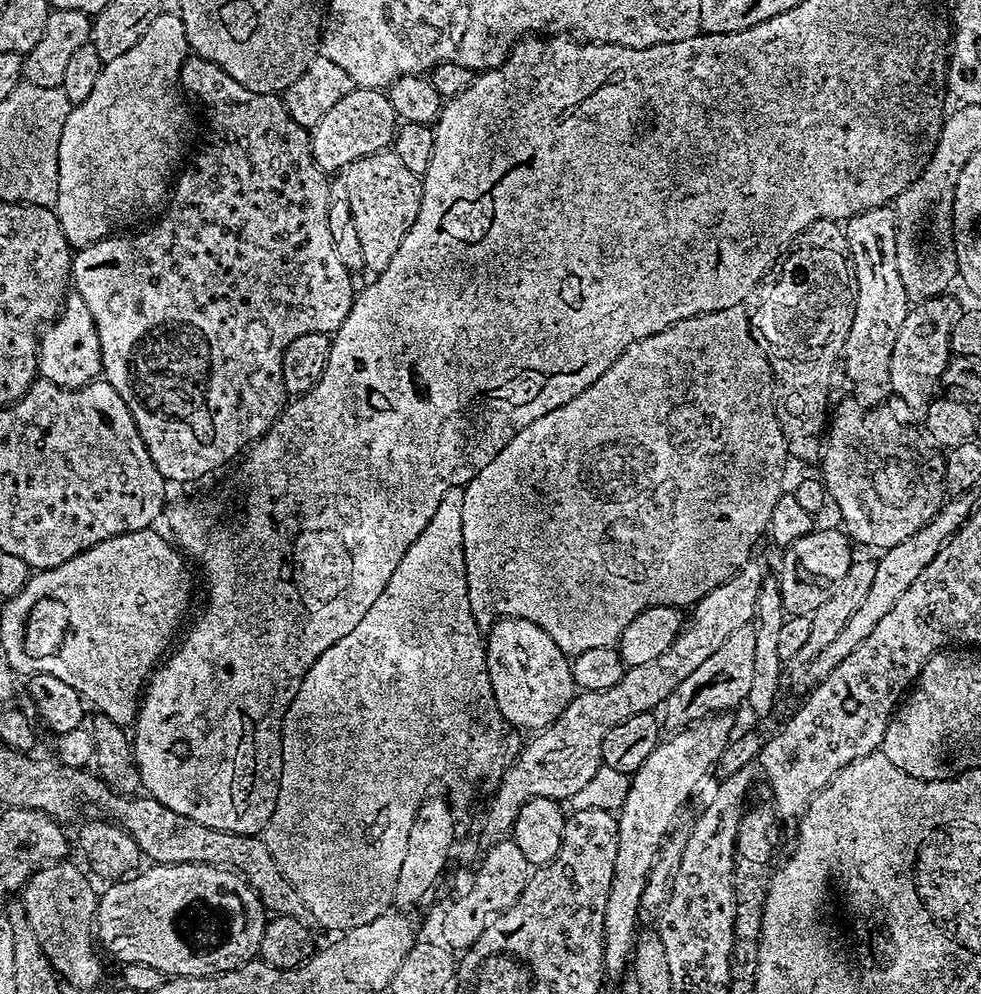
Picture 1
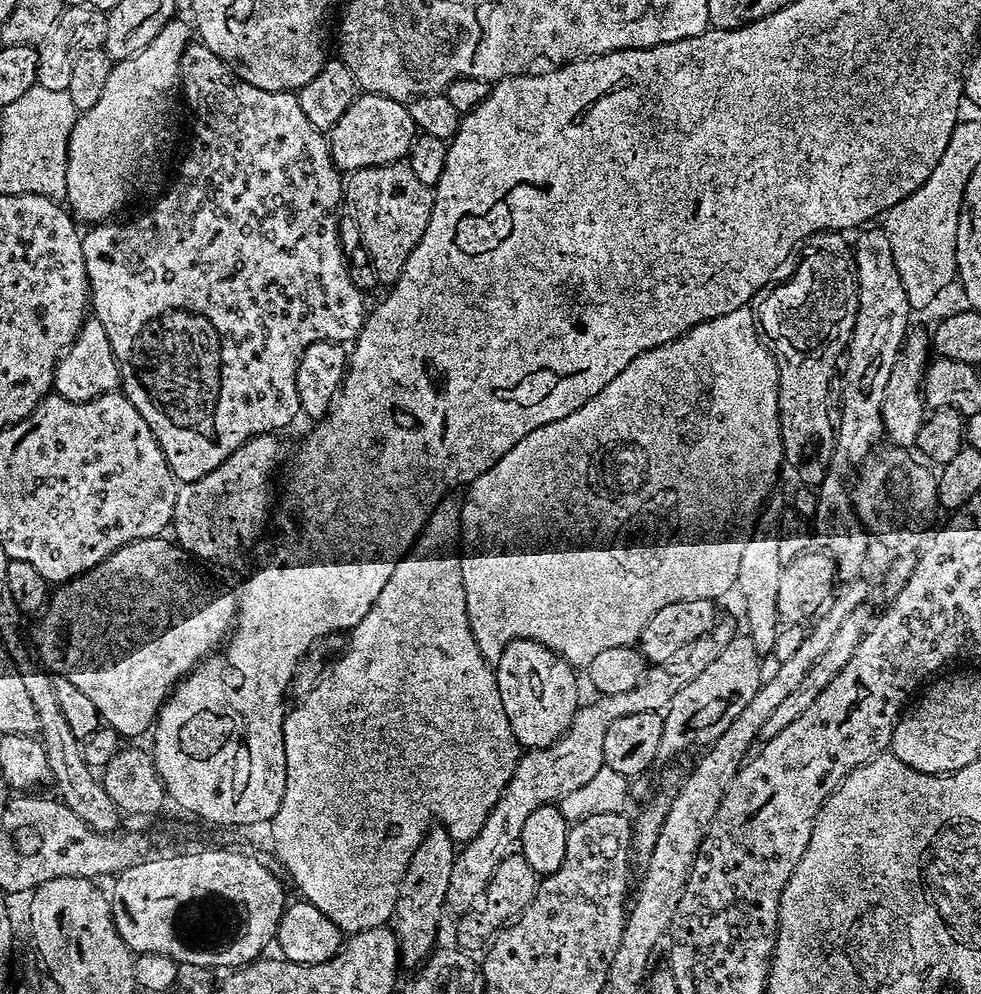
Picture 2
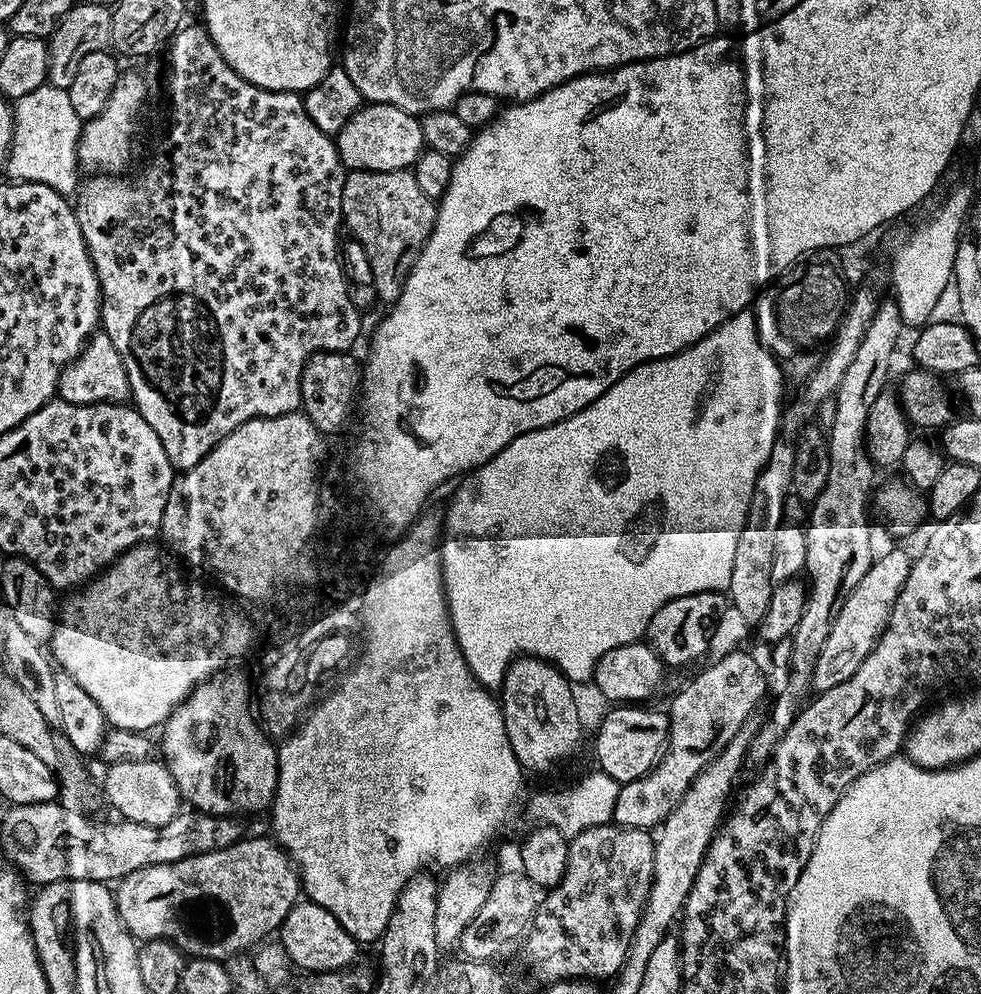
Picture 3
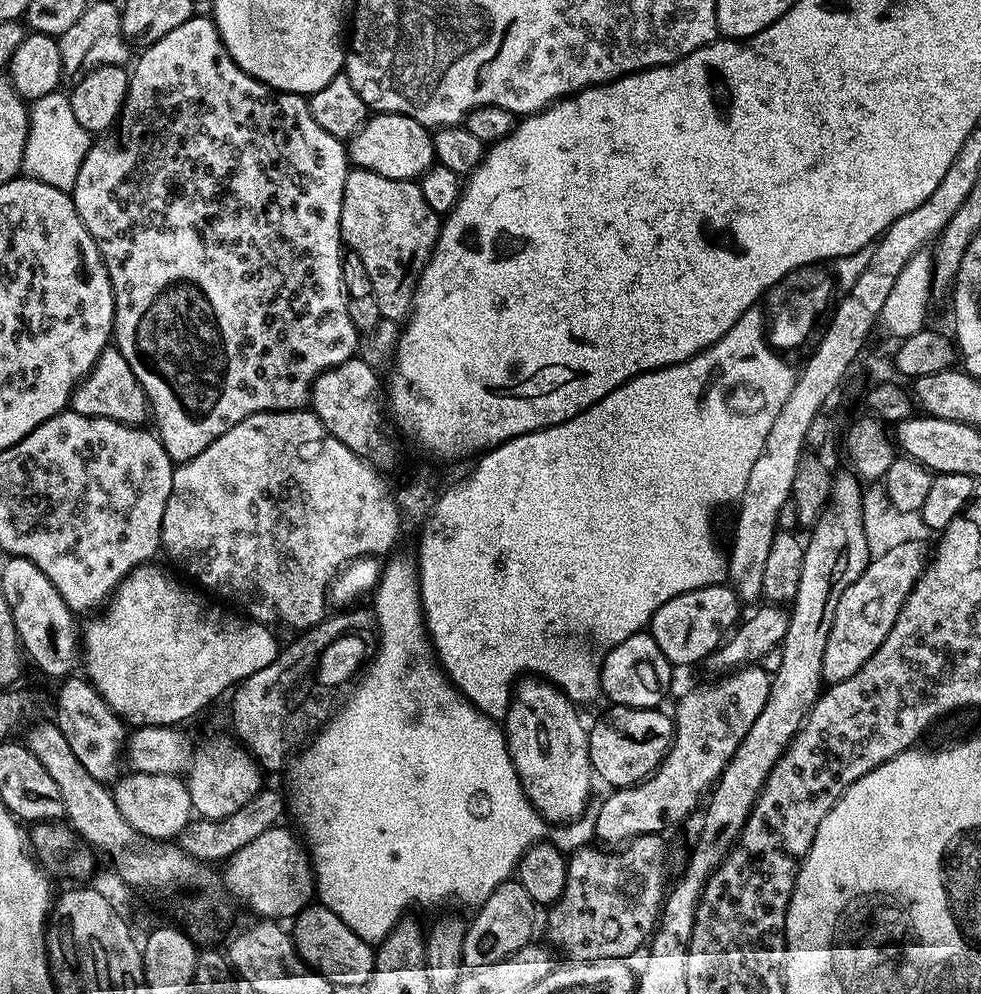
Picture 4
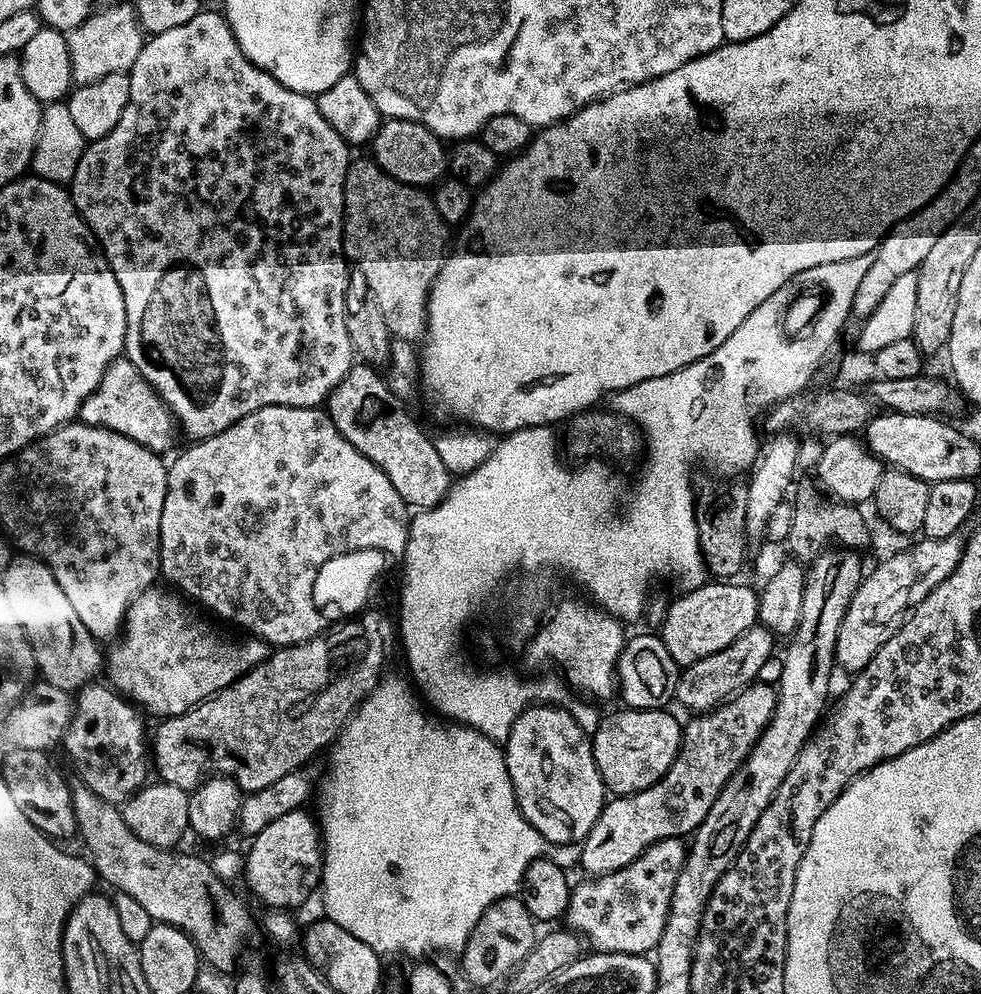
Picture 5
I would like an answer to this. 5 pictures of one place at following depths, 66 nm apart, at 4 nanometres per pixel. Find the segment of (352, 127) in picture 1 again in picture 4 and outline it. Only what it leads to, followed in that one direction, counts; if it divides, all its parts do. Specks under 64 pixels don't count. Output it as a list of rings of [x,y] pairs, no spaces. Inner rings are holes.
[[[378,112],[369,115],[364,125],[347,141],[346,151],[349,161],[357,168],[365,168],[374,174],[382,174],[382,178],[394,178],[395,180],[419,181],[427,168],[432,167],[436,155],[432,145],[432,132],[418,123],[414,118],[406,114],[394,114],[393,112]]]

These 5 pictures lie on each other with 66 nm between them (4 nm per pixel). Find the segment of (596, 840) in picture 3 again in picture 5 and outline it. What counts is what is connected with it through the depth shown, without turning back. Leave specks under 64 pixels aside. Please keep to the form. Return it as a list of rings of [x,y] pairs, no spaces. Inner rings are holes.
[[[681,837],[666,838],[654,842],[630,866],[622,866],[622,870],[614,870],[605,876],[584,878],[584,881],[573,887],[572,897],[566,913],[567,927],[579,934],[598,952],[621,952],[642,956],[651,953],[662,938],[662,930],[666,926],[666,918],[670,910],[670,898],[674,894],[674,882],[678,882],[678,874],[682,870],[688,849]]]

